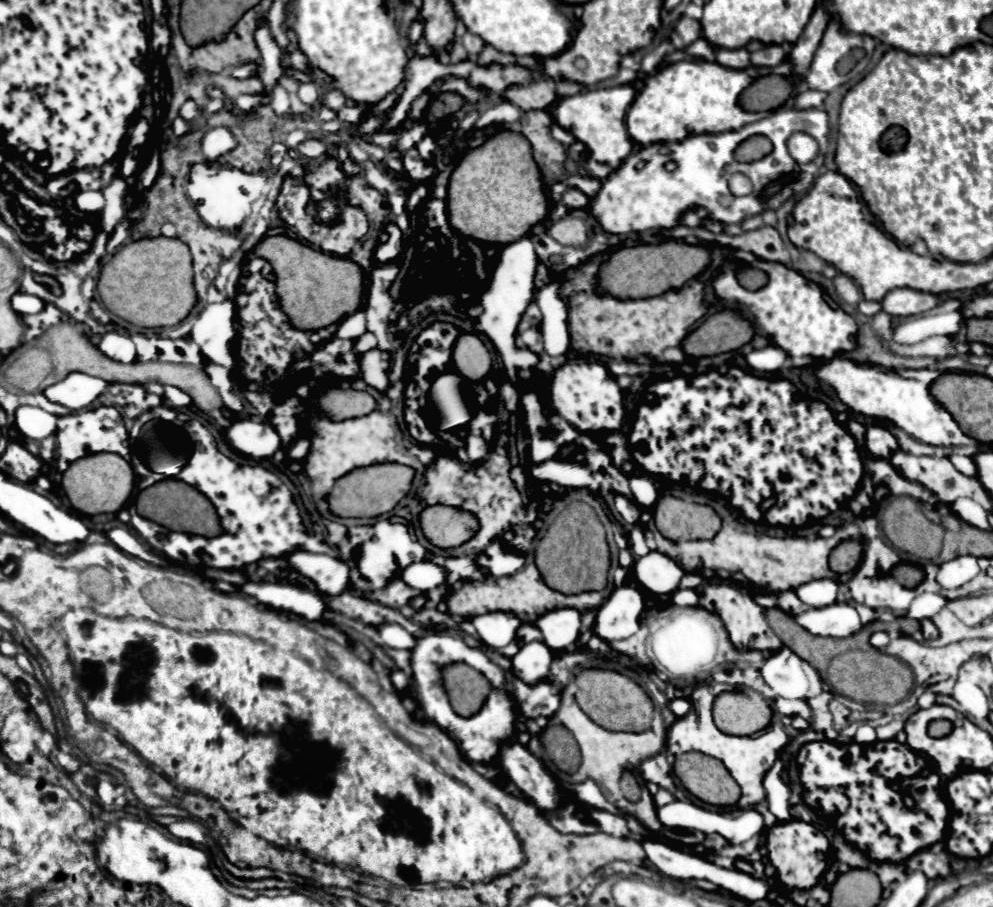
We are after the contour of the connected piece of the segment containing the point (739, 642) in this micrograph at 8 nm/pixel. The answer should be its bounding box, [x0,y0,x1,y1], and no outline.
[700,581,782,651]

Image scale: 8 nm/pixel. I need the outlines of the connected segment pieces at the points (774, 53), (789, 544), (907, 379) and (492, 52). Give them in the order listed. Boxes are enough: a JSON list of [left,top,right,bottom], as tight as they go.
[[750,45,784,67],[646,521,842,591],[814,355,968,447],[478,47,516,65]]

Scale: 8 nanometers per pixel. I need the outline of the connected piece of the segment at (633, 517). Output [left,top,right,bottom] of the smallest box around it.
[614,495,640,525]

